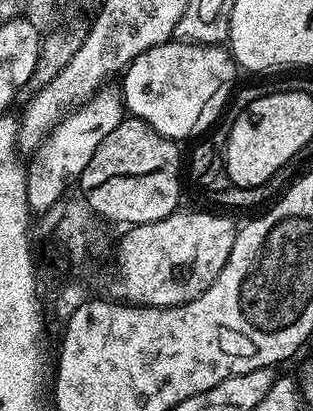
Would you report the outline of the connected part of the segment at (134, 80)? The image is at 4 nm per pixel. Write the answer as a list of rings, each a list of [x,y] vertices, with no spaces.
[[[169,40],[141,51],[127,65],[122,74],[122,101],[131,117],[141,118],[162,136],[173,140],[192,138],[217,125],[216,117],[230,102],[229,91],[224,89],[236,74],[236,60],[223,45]]]

